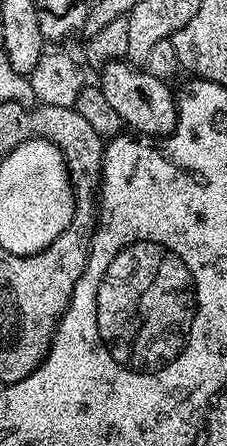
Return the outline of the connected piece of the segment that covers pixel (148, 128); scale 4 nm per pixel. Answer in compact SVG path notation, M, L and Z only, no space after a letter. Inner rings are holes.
M127 61L107 63L99 72L98 86L100 92L110 101L122 117L125 128L139 133L144 137L157 137L156 135L171 136L176 130L176 116L178 114L178 99L167 82L154 77L146 69L133 66Z

